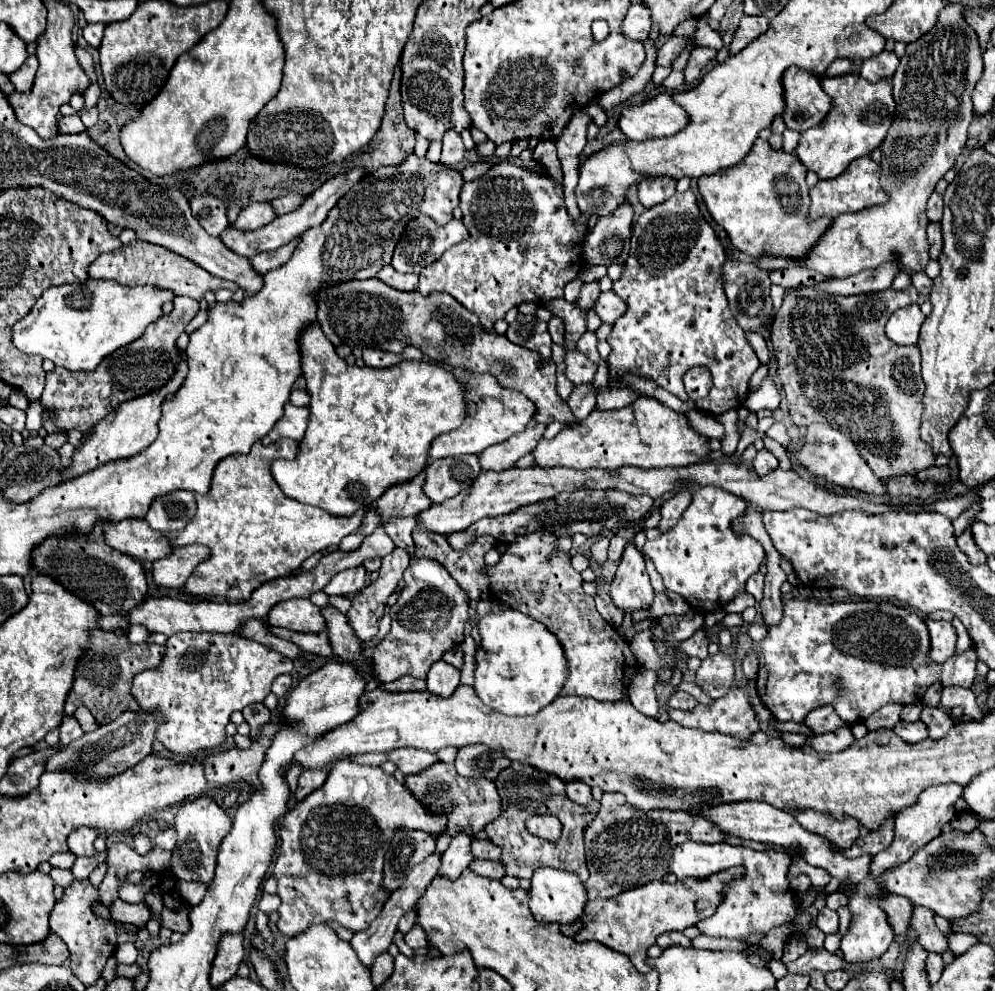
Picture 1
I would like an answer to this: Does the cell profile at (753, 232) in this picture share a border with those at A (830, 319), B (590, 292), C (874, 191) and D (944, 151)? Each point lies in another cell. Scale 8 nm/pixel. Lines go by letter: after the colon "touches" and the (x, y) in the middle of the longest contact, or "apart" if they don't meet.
A: apart
B: apart
C: touches (809, 210)
D: touches (816, 243)

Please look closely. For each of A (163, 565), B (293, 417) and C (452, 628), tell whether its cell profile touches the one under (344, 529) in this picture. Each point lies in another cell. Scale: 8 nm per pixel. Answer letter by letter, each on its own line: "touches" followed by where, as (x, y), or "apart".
A: touches (199, 543)
B: touches (281, 438)
C: apart

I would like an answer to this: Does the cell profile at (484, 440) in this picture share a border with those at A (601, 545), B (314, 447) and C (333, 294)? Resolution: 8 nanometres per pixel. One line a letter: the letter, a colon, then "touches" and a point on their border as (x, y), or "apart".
A: apart
B: touches (457, 426)
C: touches (506, 388)

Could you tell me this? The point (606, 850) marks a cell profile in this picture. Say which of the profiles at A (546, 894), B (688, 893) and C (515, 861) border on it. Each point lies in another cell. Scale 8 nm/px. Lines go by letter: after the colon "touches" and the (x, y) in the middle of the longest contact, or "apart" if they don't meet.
A: touches (586, 891)
B: touches (625, 890)
C: touches (584, 843)

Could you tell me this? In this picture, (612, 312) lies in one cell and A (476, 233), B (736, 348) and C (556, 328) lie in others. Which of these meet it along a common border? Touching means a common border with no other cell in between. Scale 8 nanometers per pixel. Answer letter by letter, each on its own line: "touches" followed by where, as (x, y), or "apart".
A: apart
B: touches (624, 302)
C: apart

